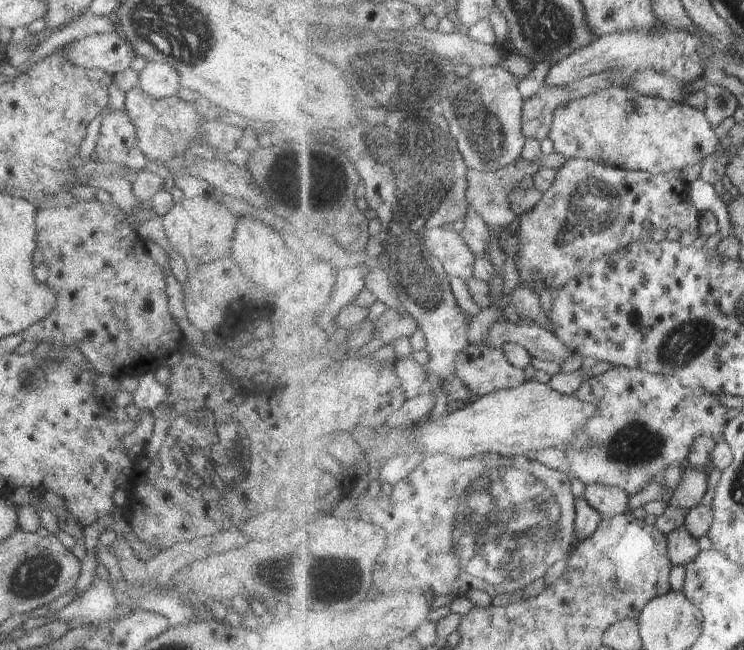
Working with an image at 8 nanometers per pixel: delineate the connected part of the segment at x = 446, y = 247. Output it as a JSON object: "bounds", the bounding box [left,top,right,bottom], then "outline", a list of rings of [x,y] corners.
{"bounds":[425,227,477,280],"outline":[[[436,227],[425,233],[425,244],[452,278],[466,280],[475,277],[477,255],[461,232]]]}

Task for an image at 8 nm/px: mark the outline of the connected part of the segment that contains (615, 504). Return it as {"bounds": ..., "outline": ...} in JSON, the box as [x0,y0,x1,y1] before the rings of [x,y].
{"bounds":[585,484,631,520],"outline":[[[602,484],[588,485],[585,498],[602,514],[603,520],[630,512],[631,495],[622,488]]]}

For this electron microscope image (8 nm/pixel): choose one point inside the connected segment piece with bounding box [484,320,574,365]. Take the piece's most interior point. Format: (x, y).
(543, 343)

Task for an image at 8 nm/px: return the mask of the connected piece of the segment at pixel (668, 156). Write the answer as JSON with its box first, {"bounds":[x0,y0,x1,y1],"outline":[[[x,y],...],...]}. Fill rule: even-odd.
{"bounds":[551,84,728,175],"outline":[[[616,84],[587,98],[578,99],[562,106],[554,115],[551,133],[555,150],[560,159],[571,157],[591,159],[617,168],[652,172],[654,175],[684,170],[688,166],[704,164],[720,150],[728,150],[722,144],[722,132],[709,120],[707,113],[682,102],[668,101],[662,97],[650,97]]]}

